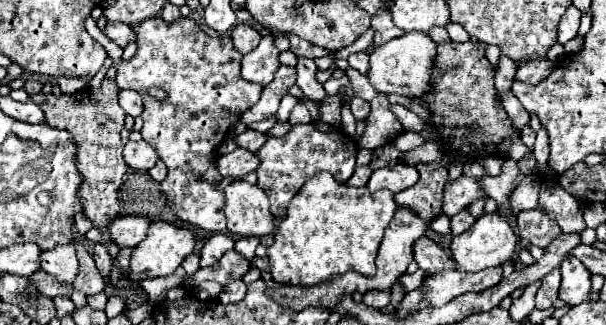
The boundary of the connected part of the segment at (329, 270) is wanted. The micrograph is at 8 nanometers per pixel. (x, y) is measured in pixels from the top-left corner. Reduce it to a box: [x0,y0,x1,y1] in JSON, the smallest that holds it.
[267,172,395,284]

